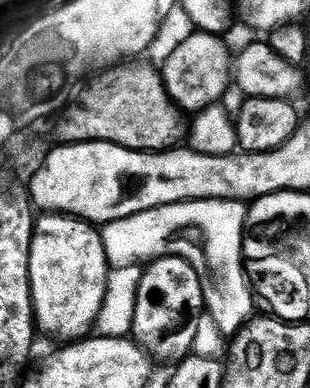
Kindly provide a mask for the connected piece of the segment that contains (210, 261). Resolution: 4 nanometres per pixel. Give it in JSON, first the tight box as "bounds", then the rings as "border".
{"bounds":[101,201,257,339],"border":[[[182,201],[172,205],[162,205],[149,211],[141,211],[137,215],[129,215],[125,219],[117,219],[113,223],[102,226],[101,232],[105,243],[105,255],[107,263],[112,270],[127,269],[138,261],[150,263],[159,257],[168,256],[167,244],[174,237],[182,233],[188,233],[195,241],[203,244],[203,261],[207,264],[205,269],[205,284],[203,287],[203,303],[206,316],[227,336],[227,339],[234,338],[249,321],[256,316],[255,303],[257,304],[256,290],[253,282],[247,274],[243,258],[243,240],[247,231],[248,206],[242,201]]]}

